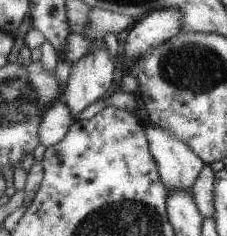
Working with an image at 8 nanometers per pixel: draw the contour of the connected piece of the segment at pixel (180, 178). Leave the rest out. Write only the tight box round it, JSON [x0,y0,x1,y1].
[147,124,204,191]

